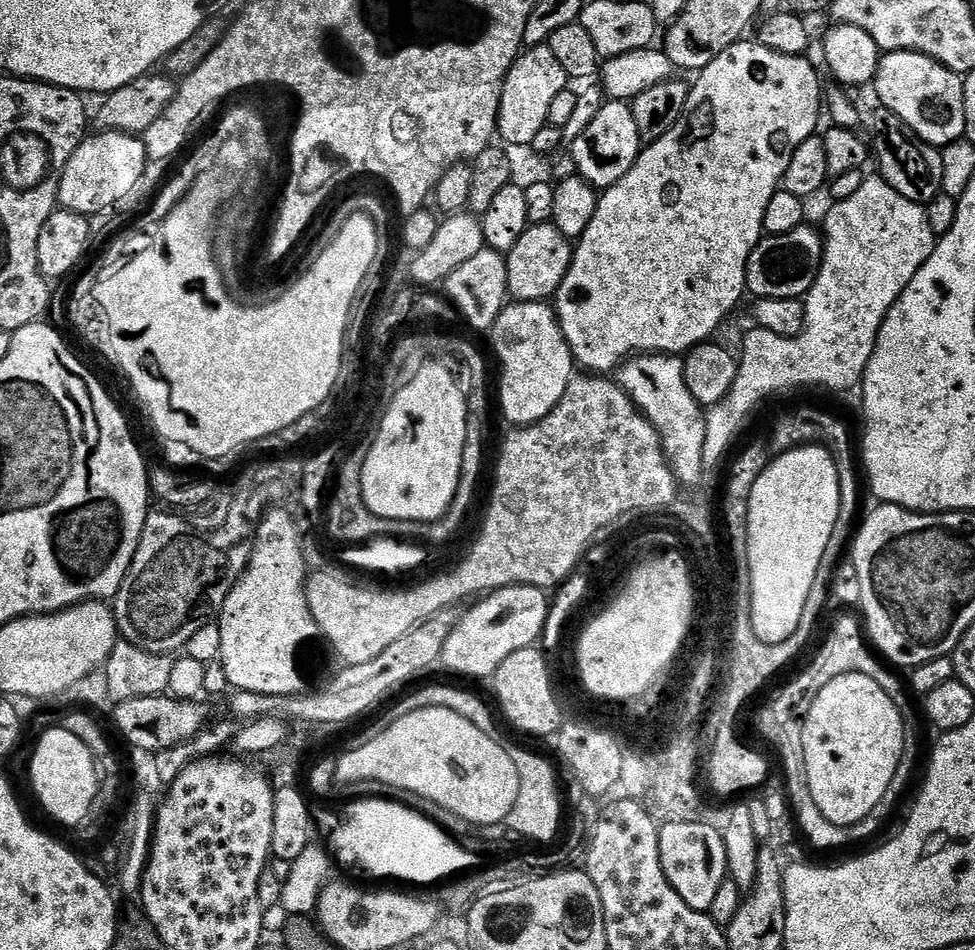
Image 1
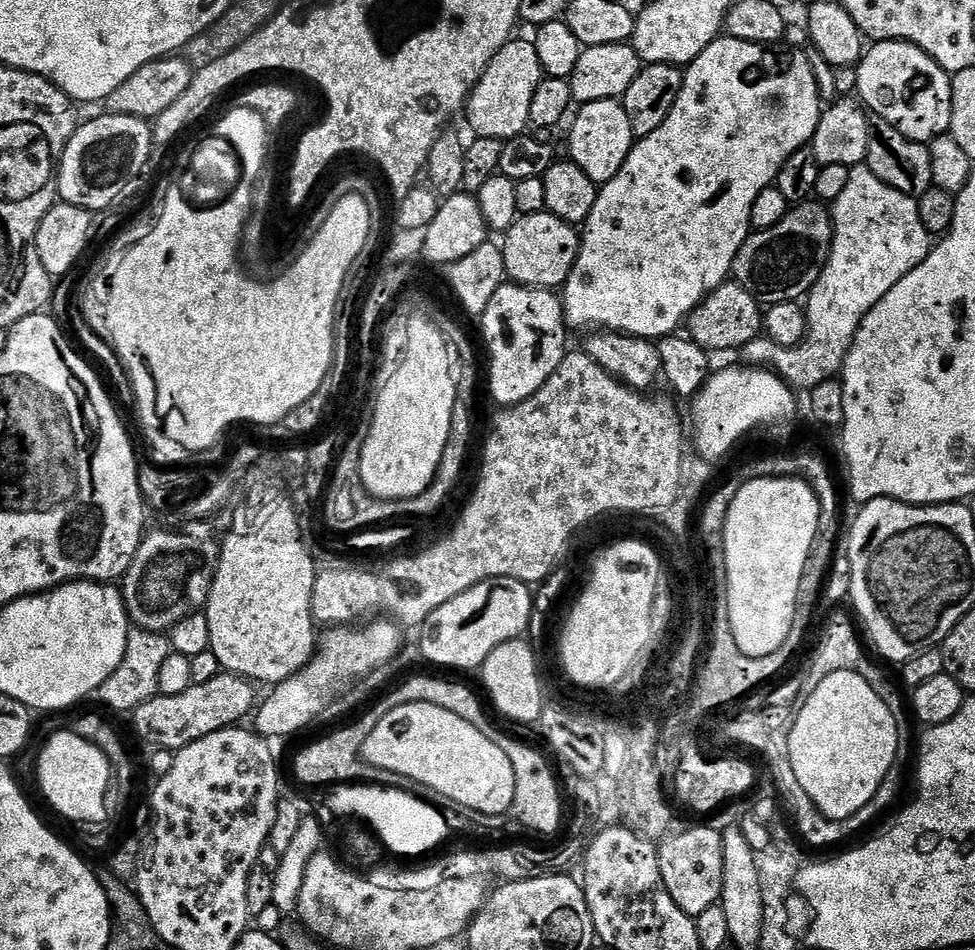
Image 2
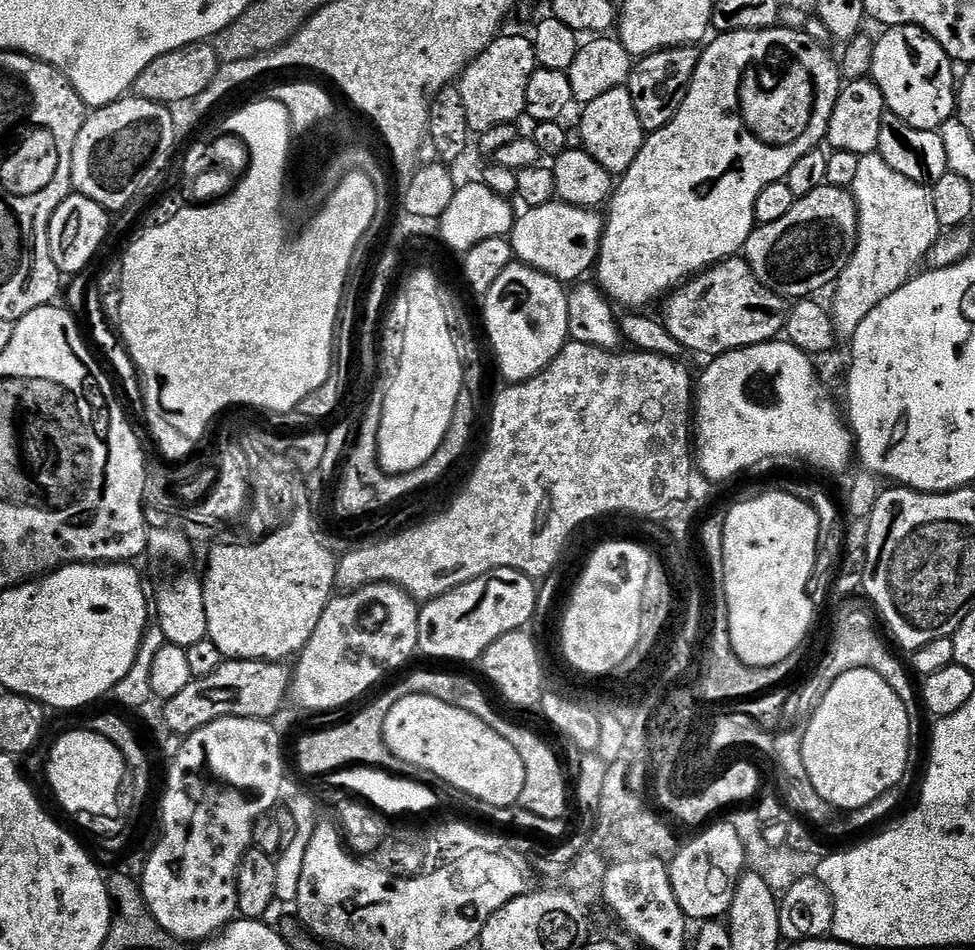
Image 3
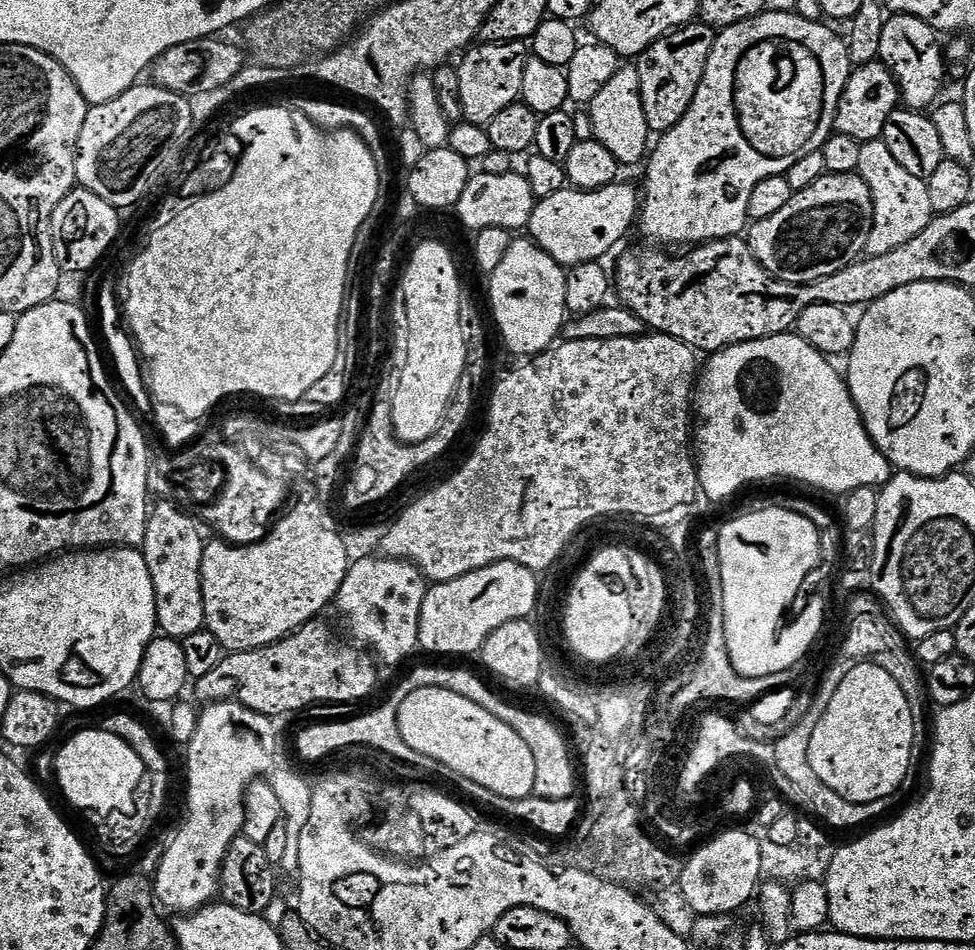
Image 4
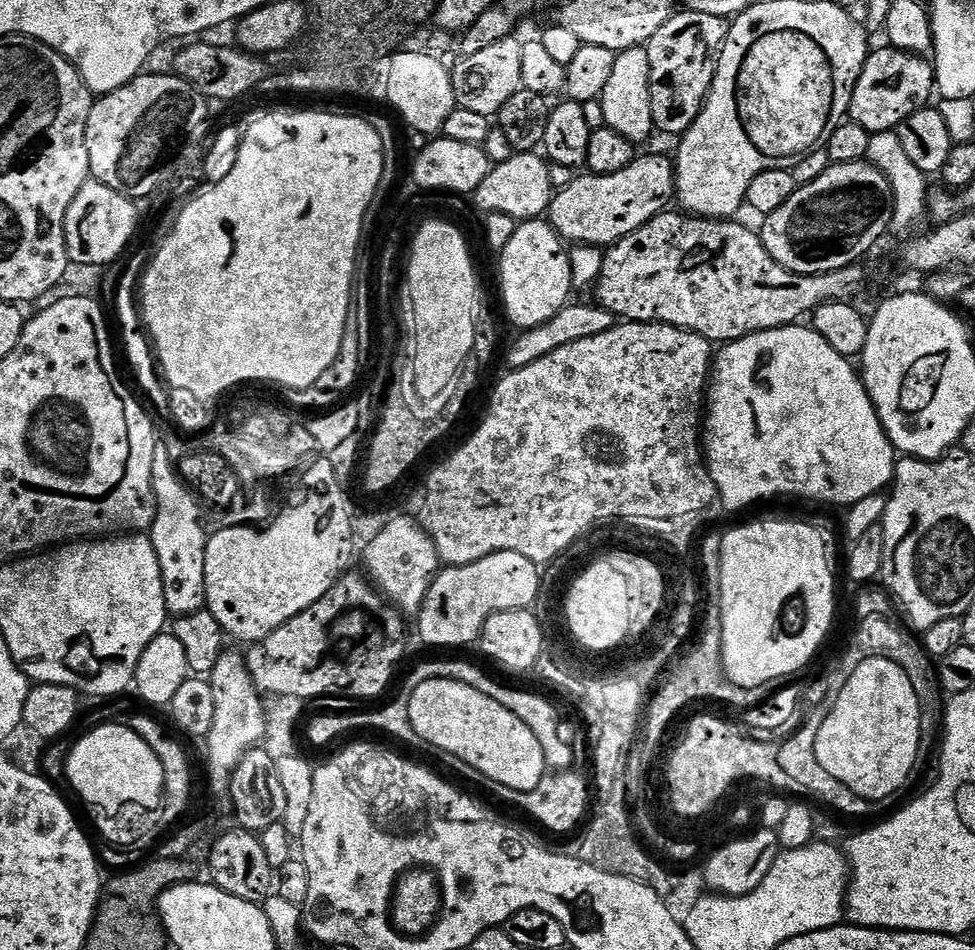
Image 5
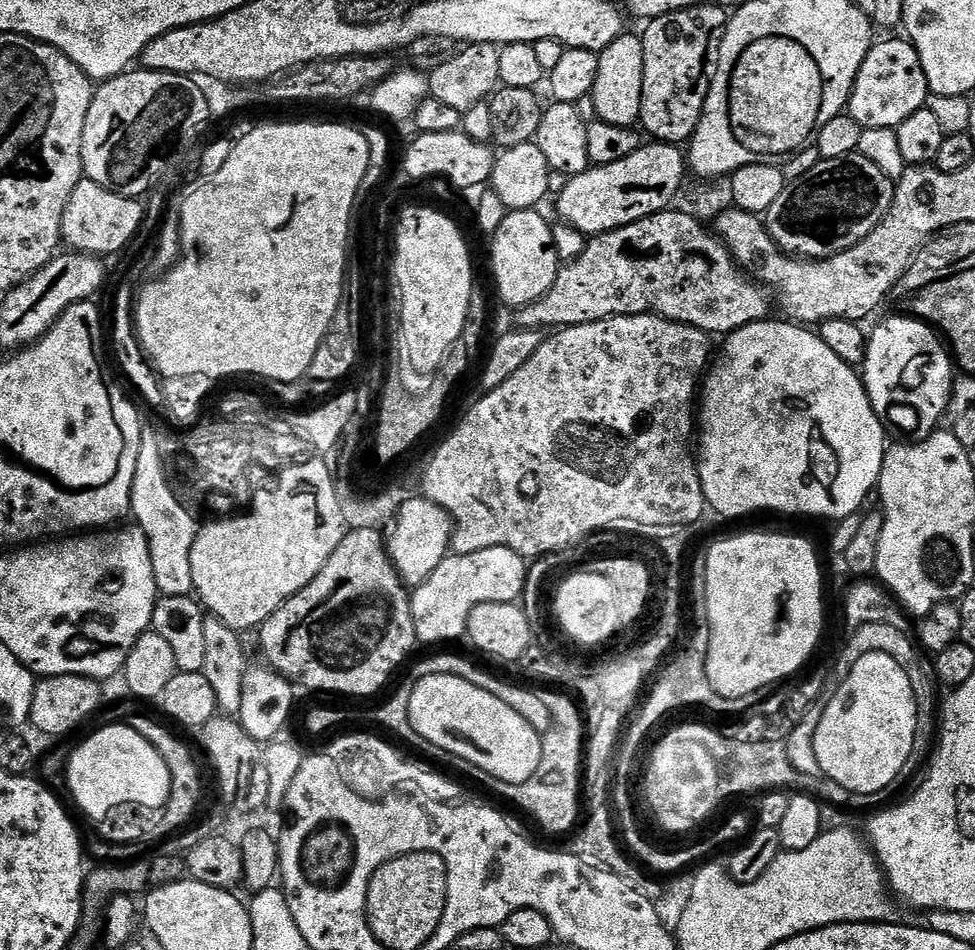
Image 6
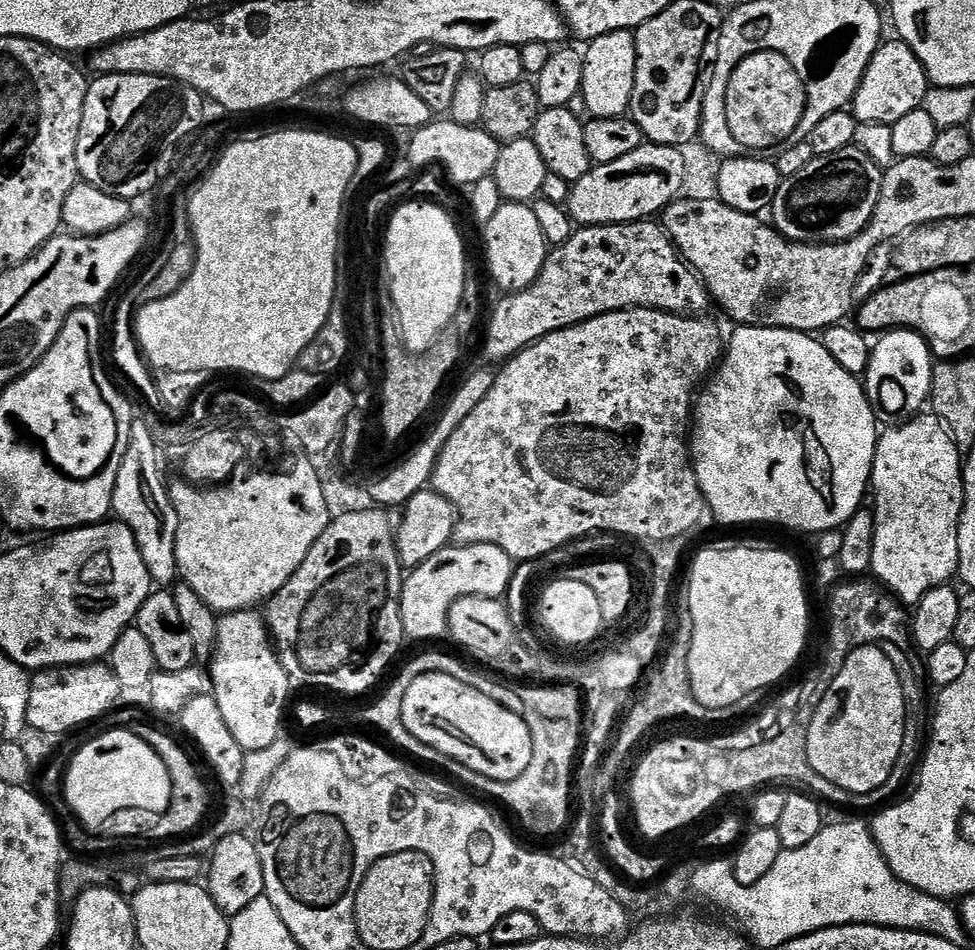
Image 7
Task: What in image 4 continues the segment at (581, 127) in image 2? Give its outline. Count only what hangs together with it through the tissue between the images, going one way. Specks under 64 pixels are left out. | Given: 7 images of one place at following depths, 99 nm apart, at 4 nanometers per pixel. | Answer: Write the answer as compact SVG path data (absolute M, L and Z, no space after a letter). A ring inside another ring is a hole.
M622 66L619 68L614 78L610 78L610 82L606 82L602 90L598 90L598 94L590 105L590 111L592 111L591 135L599 144L606 146L610 154L614 154L614 158L621 166L636 164L640 159L641 163L649 155L650 133L640 93L639 67Z

